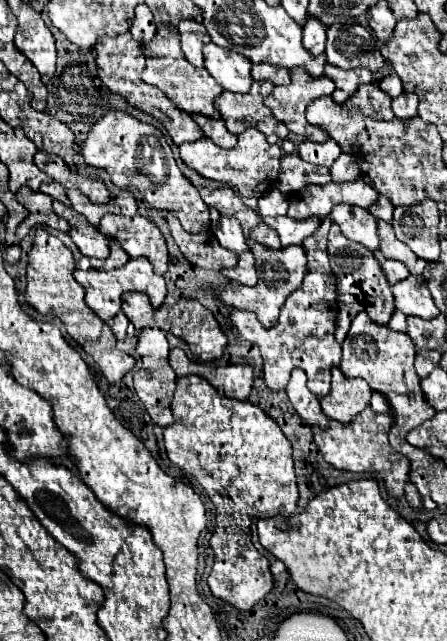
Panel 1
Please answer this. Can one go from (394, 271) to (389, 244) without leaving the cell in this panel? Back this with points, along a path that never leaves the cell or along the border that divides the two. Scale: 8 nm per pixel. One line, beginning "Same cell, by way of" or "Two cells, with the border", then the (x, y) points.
Two cells, with the border (380, 256), (383, 256), (388, 260), (397, 260), (401, 263), (404, 263), (405, 267), (408, 268), (408, 270), (410, 271), (411, 275)

